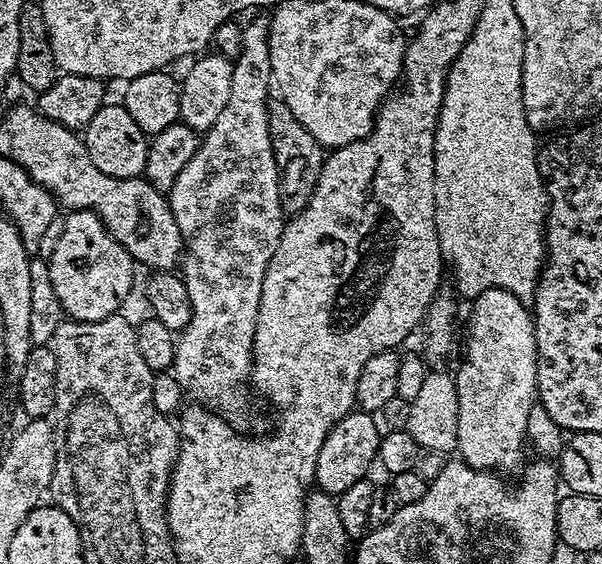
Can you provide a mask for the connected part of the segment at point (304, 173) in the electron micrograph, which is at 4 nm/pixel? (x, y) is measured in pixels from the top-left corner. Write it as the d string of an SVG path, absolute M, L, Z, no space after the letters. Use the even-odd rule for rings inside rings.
M271 98L267 101L267 121L269 122L269 142L273 146L273 158L277 162L277 194L281 202L281 210L284 217L296 216L300 210L313 198L313 190L317 186L317 178L323 169L325 150L297 122L293 110L285 106L285 102L278 98Z

